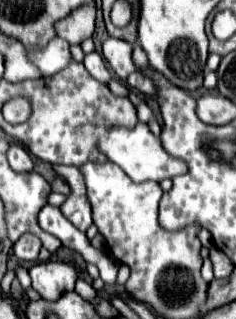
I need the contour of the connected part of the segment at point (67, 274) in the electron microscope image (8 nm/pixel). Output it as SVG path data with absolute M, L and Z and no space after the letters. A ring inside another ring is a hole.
M46 261L30 267L32 289L46 301L58 301L64 293L74 291L78 273L72 265L60 261Z

